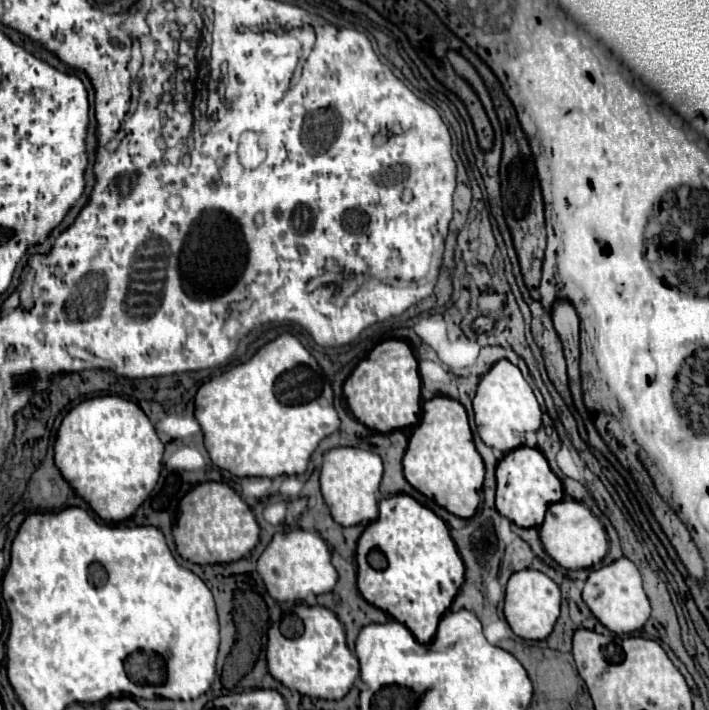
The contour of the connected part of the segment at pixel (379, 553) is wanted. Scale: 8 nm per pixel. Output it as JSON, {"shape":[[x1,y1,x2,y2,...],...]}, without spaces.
{"shape":[[404,493,392,495,382,499,378,507,378,519,368,523,356,547,358,589,368,603,386,611,396,621,404,623,420,643,430,643,430,639,434,639,436,623,450,607,458,589,464,583,464,563,450,539,446,523,434,511,420,505,414,497]]}

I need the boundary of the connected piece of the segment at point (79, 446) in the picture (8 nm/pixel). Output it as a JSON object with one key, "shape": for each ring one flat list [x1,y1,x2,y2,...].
{"shape":[[92,397,72,407,60,423,54,461,62,477,104,521,124,521,146,501,162,469,164,445,144,411,122,397]]}

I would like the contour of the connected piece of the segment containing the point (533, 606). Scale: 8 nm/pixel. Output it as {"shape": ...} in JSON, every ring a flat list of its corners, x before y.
{"shape":[[534,569,516,571,506,585,506,605,504,605,506,621,512,631,522,639,546,639,552,633,552,627,560,615,560,589,558,585,544,573]]}

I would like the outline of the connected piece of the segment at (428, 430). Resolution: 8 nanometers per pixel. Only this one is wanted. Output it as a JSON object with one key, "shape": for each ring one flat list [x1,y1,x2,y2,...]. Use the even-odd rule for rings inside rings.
{"shape":[[442,395,424,401,420,423,414,427,414,431,410,435,408,449,404,453,404,461,402,463,404,463,406,481,414,489,418,489,422,495,434,499,440,507,448,509,456,517,468,519,468,517,472,517,476,513,476,509,480,505,478,491,480,491,482,481,484,481,484,463,482,463,480,453,474,447,472,431,470,431,470,425,468,425,468,415,466,415,466,409,462,407,460,401,456,401,452,397,442,397]]}

